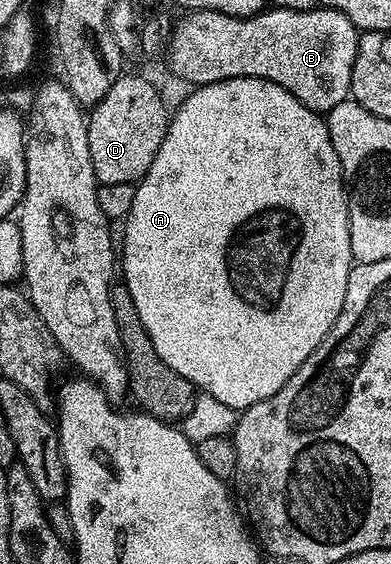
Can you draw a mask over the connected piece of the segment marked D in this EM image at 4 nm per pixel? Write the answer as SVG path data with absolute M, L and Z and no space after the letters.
M124 73L101 97L101 101L90 108L87 120L89 137L89 157L93 161L95 181L100 185L138 184L145 177L169 122L169 107L163 104L159 91L147 79L139 75Z

